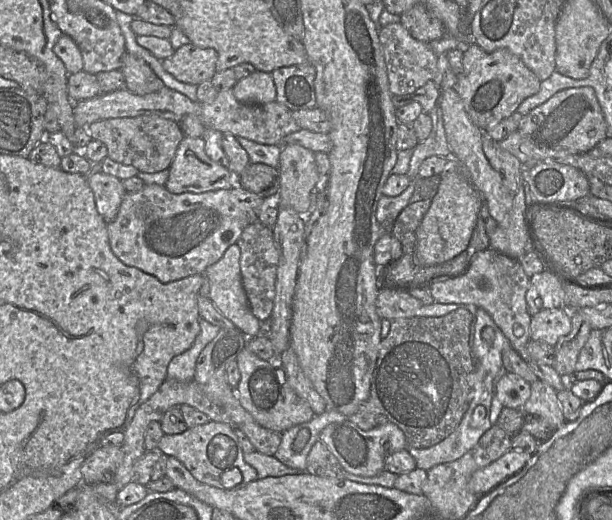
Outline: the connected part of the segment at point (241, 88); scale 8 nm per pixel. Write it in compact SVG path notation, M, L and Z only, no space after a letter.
M255 70L232 88L235 98L247 104L265 104L276 100L276 88L271 73Z

